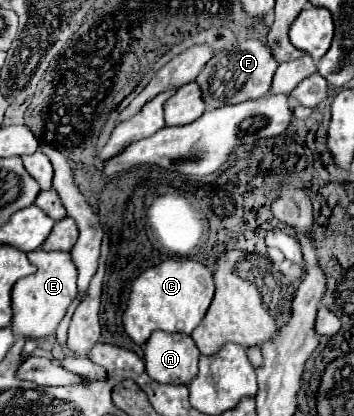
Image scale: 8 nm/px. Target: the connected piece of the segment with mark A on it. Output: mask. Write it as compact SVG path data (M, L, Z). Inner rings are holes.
M155 330L143 348L147 374L163 384L187 384L197 374L199 350L189 334Z

